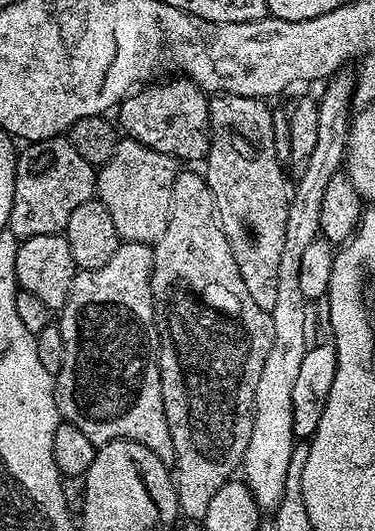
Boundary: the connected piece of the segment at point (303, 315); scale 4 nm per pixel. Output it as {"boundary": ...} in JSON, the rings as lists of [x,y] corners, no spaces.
{"boundary":[[[344,68],[338,70],[337,73],[331,75],[326,79],[325,85],[327,86],[323,90],[323,95],[318,95],[317,101],[319,103],[319,111],[317,112],[317,145],[313,147],[313,156],[309,160],[309,168],[305,168],[305,172],[298,175],[296,184],[293,186],[293,193],[287,199],[287,215],[285,216],[285,245],[283,245],[281,251],[281,261],[277,264],[277,304],[273,304],[273,308],[269,311],[271,319],[273,320],[273,344],[269,348],[269,356],[265,356],[265,364],[261,368],[261,376],[257,379],[257,396],[255,397],[255,419],[253,420],[253,436],[249,436],[249,448],[245,448],[243,453],[243,461],[241,463],[241,478],[246,482],[249,492],[253,496],[253,500],[258,504],[260,511],[274,512],[275,509],[281,504],[281,496],[285,492],[285,472],[289,472],[289,456],[293,456],[293,448],[297,441],[296,434],[293,428],[293,386],[296,383],[297,372],[300,371],[301,362],[305,359],[305,356],[309,349],[309,341],[305,338],[305,328],[309,325],[309,318],[307,318],[307,306],[309,306],[309,300],[301,296],[301,256],[309,248],[309,244],[313,244],[315,238],[320,237],[319,229],[321,228],[321,199],[325,192],[326,185],[329,184],[329,180],[333,180],[333,176],[340,173],[341,167],[345,162],[345,155],[347,152],[347,135],[349,133],[349,123],[353,118],[353,107],[351,105],[351,98],[355,94],[355,74],[350,69]]]}

